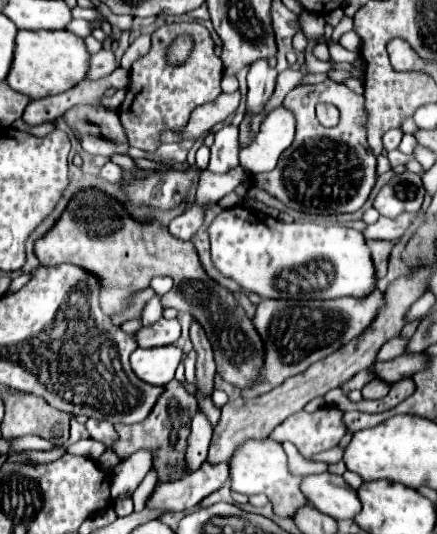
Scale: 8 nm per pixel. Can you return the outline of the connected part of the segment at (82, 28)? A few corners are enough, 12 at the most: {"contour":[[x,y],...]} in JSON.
{"contour":[[72,19],[66,29],[78,37],[90,35],[88,21]]}

